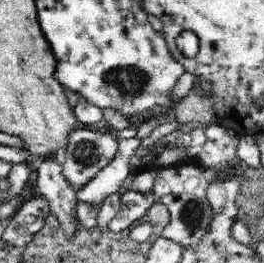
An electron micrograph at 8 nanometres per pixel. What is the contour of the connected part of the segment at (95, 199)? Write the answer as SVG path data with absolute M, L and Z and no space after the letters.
M125 138L118 140L117 153L113 155L111 163L103 167L83 189L76 191L78 201L82 201L91 207L100 209L103 201L117 193L123 185L123 181L129 175L130 157L139 149L141 140L138 138Z

